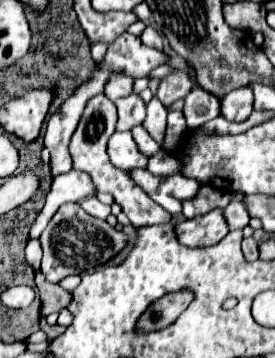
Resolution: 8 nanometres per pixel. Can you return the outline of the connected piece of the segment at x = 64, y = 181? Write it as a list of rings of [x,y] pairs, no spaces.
[[[71,170],[69,174],[61,174],[57,180],[53,180],[51,190],[45,198],[45,206],[43,206],[41,214],[37,216],[35,224],[31,226],[29,236],[31,238],[41,236],[41,230],[53,218],[55,210],[59,206],[63,206],[63,202],[65,204],[67,202],[81,202],[83,198],[89,198],[89,196],[95,196],[95,194],[97,194],[97,188],[91,182],[91,176],[87,176],[83,172],[77,172],[77,170]]]

